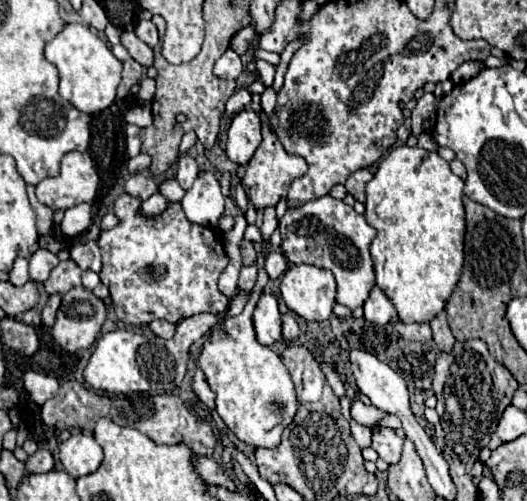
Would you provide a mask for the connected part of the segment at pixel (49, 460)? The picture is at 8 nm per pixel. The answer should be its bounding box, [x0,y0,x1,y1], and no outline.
[26,450,54,472]

